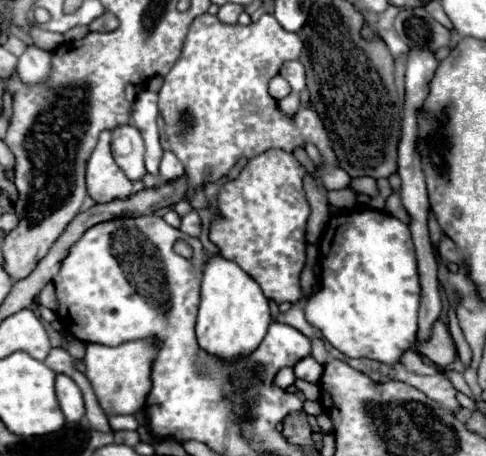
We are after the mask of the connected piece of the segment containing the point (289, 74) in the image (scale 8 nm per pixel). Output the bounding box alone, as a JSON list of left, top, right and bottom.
[280,61,306,91]

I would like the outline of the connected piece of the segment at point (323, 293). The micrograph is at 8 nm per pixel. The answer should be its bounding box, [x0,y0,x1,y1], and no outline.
[304,209,420,365]

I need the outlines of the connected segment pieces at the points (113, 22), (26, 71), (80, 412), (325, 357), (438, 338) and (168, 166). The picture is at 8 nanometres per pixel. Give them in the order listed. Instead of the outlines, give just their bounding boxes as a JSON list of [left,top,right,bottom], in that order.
[[90,13,118,31],[18,47,52,85],[56,373,84,423],[312,339,330,365],[420,321,456,367],[160,151,184,183]]

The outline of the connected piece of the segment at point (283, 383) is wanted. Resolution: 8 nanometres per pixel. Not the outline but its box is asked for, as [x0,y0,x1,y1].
[274,367,294,389]

